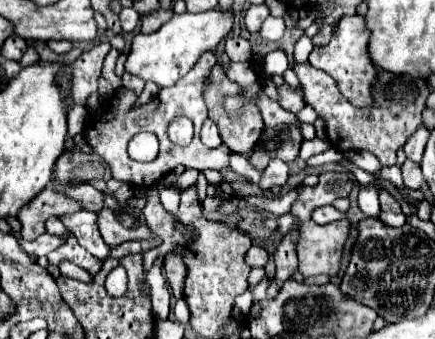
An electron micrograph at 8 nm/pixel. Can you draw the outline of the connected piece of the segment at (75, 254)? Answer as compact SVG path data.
M68 237L68 241L66 241L60 249L52 251L52 253L48 255L48 261L50 261L52 265L60 265L62 261L72 261L72 263L80 265L82 269L86 269L90 275L98 273L100 267L102 267L102 261L94 259L74 237Z

